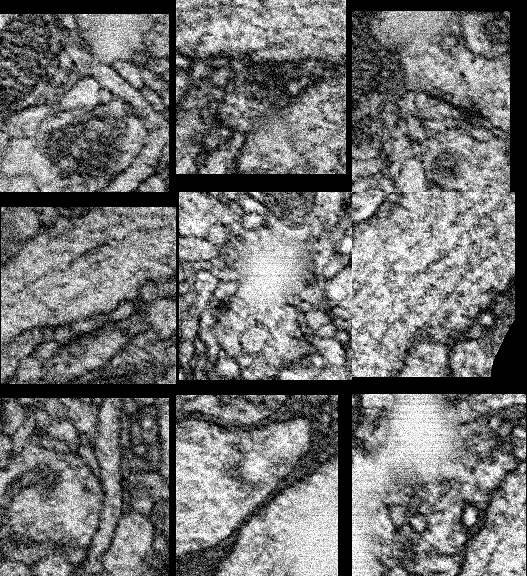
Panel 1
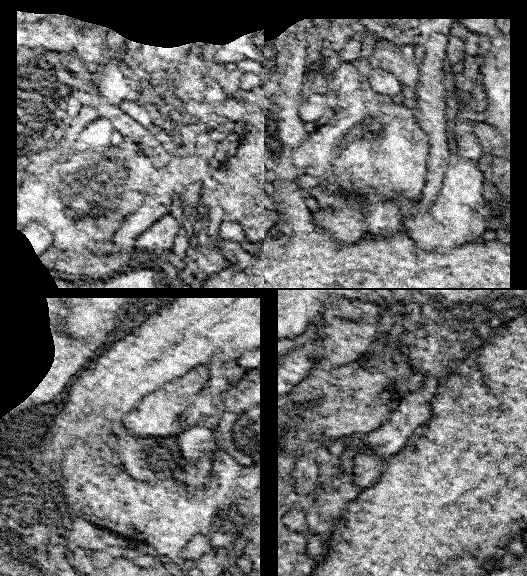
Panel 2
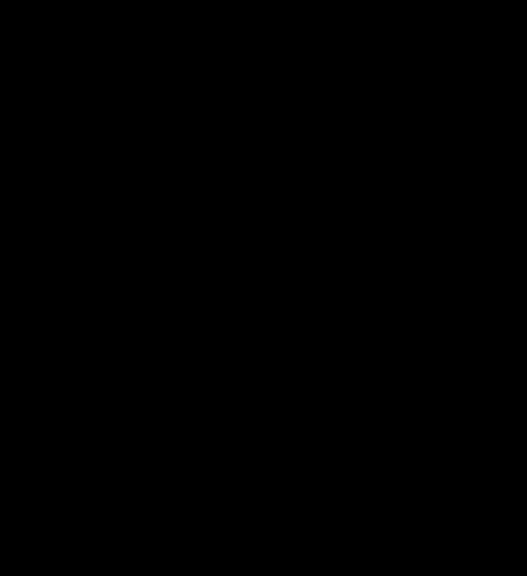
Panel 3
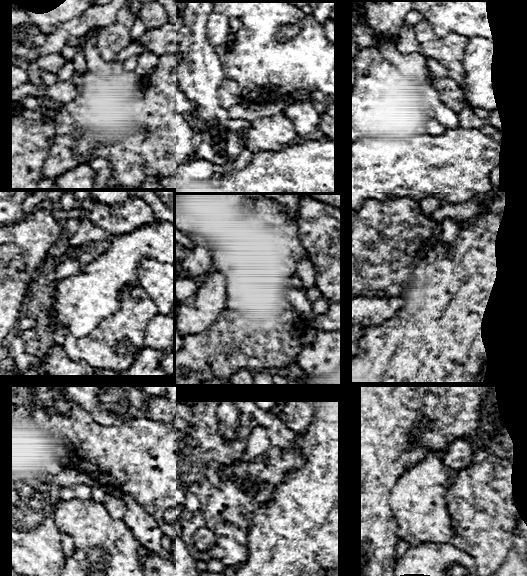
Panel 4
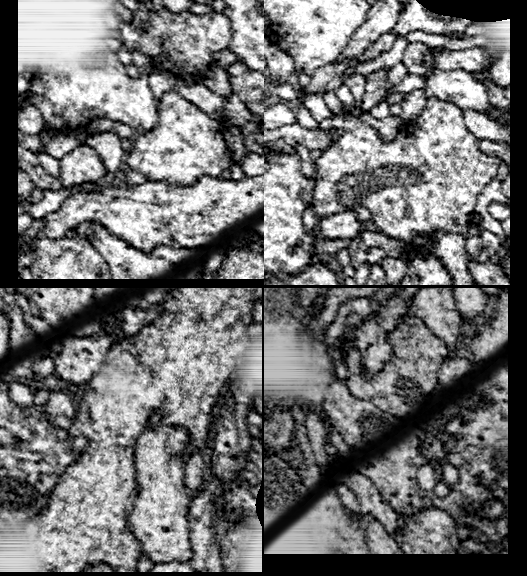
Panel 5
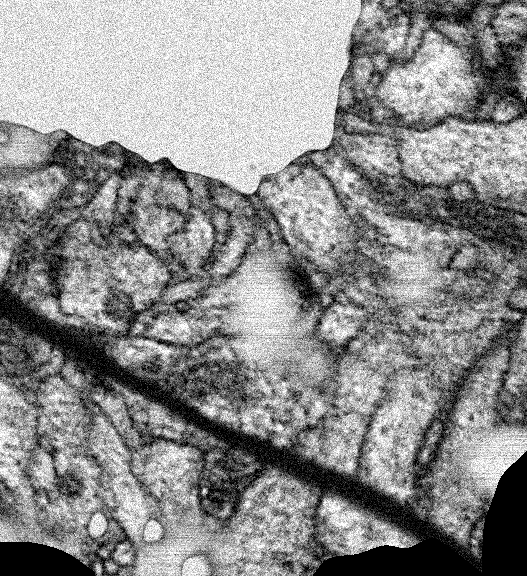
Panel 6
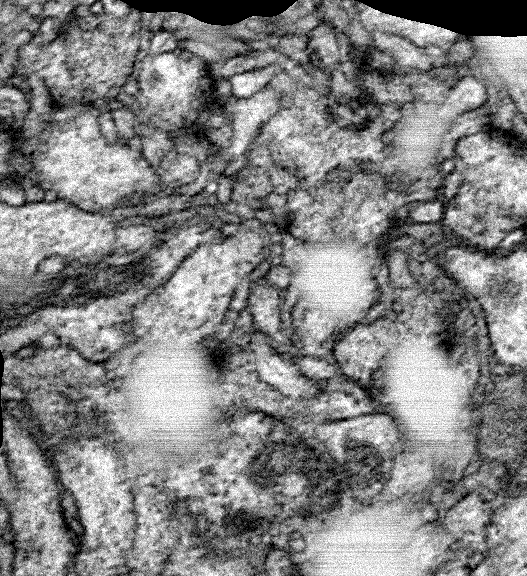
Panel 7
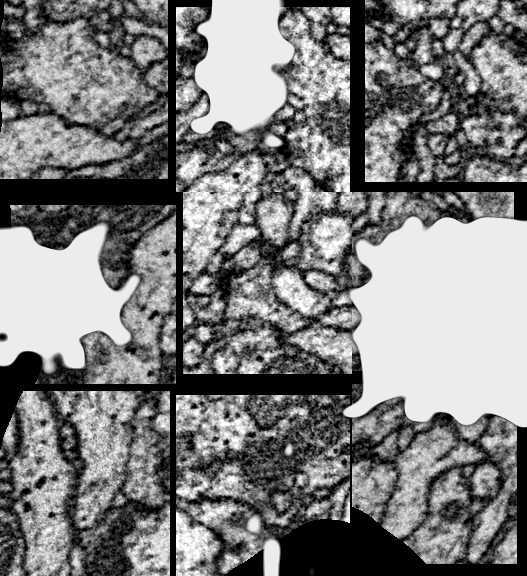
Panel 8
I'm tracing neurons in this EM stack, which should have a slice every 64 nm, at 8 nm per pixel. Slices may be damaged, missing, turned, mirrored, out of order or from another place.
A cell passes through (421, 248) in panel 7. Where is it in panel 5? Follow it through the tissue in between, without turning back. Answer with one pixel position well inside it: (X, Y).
(358, 250)

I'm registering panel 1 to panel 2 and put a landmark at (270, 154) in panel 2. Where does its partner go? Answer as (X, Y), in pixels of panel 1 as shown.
(304, 285)

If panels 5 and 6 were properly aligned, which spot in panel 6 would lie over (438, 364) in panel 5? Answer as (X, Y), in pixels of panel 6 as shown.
(155, 289)

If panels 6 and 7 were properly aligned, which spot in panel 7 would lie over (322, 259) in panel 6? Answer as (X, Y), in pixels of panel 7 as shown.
(186, 338)

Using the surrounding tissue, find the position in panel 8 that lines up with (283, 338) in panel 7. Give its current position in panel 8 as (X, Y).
(292, 251)

